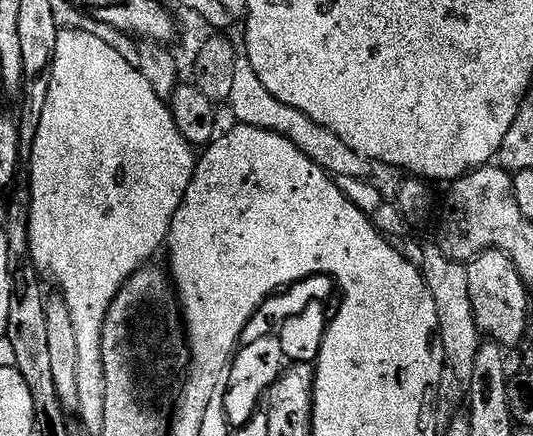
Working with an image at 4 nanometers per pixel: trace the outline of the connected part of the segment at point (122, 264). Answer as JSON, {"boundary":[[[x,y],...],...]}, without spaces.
{"boundary":[[[63,28],[58,35],[54,70],[52,71],[52,87],[48,91],[48,103],[44,103],[44,115],[40,119],[40,127],[36,131],[36,143],[32,147],[32,155],[28,158],[30,165],[30,254],[38,272],[50,277],[59,285],[60,295],[68,303],[68,311],[72,311],[72,327],[75,328],[76,339],[79,341],[79,389],[80,414],[92,411],[92,371],[98,371],[98,363],[102,358],[102,333],[106,322],[106,313],[114,296],[122,290],[127,279],[147,264],[146,261],[158,248],[167,244],[170,236],[170,224],[188,191],[194,178],[196,168],[196,149],[187,143],[176,127],[169,104],[152,91],[152,83],[144,79],[137,64],[130,61],[118,49],[113,49],[102,37],[94,33],[85,33],[82,29]]]}

